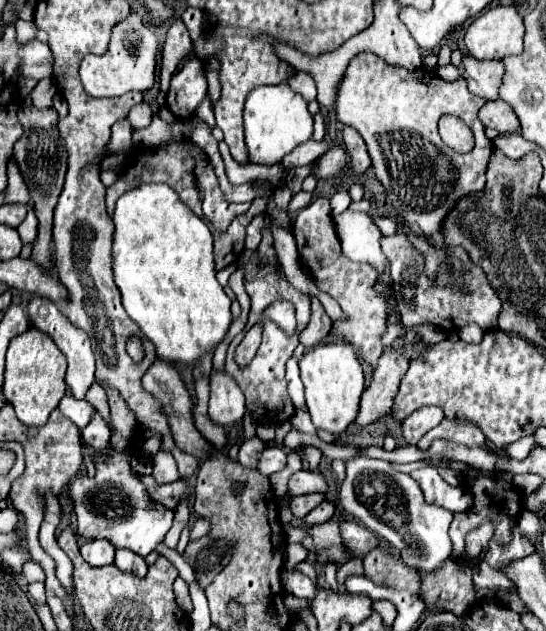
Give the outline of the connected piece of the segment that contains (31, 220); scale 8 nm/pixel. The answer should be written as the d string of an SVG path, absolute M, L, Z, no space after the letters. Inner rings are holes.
M28 203L26 207L28 207L28 215L26 215L24 223L18 227L18 233L20 233L20 239L24 243L32 243L36 239L36 235L38 235L38 219L36 219L36 215L32 211L32 203Z

